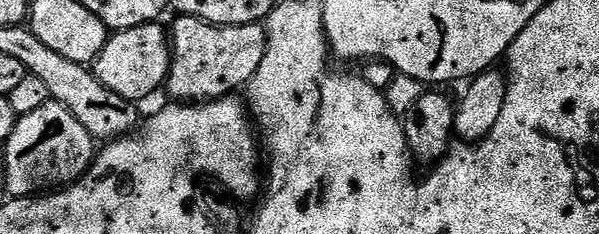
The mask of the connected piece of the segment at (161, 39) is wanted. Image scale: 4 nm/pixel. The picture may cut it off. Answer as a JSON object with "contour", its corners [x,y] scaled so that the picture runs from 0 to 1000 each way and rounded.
{"contour":[[[264,94],[229,107],[222,124],[194,132],[180,162],[172,222],[159,248],[155,299],[189,397],[220,432],[245,423],[259,385],[270,376],[279,350],[279,316],[285,291],[285,175],[277,111],[265,115]]]}

